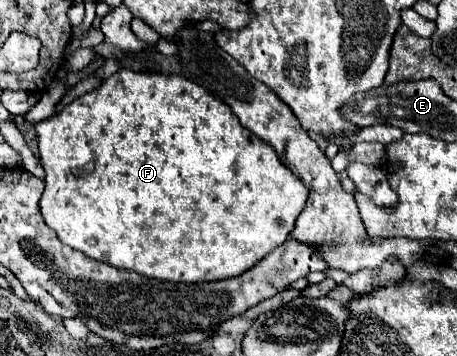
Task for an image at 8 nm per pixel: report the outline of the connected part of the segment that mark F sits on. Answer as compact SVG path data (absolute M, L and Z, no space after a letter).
M122 68L110 78L106 78L100 84L100 88L86 92L84 96L76 98L54 116L34 124L34 130L38 130L36 134L38 152L40 152L38 158L46 172L44 176L46 188L40 198L40 212L46 224L58 234L58 238L64 244L88 254L94 260L106 262L114 268L138 272L146 278L166 280L166 282L206 282L206 280L210 282L210 280L232 278L234 274L242 274L242 270L248 270L250 266L254 266L254 262L260 262L260 258L270 254L270 250L274 250L288 238L308 198L308 188L304 186L304 182L298 180L298 176L292 174L280 162L278 154L274 154L270 146L266 146L260 138L250 134L238 122L236 114L230 110L228 104L224 104L206 88L178 75Z

